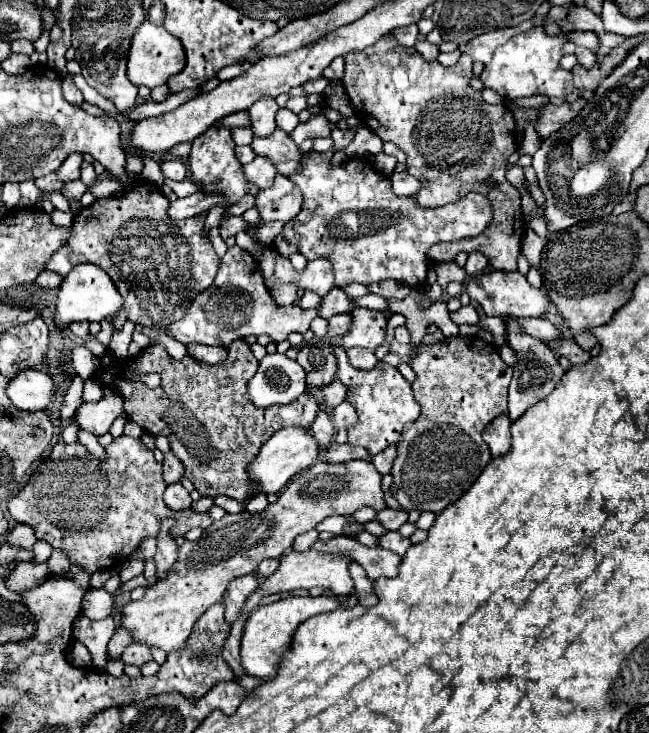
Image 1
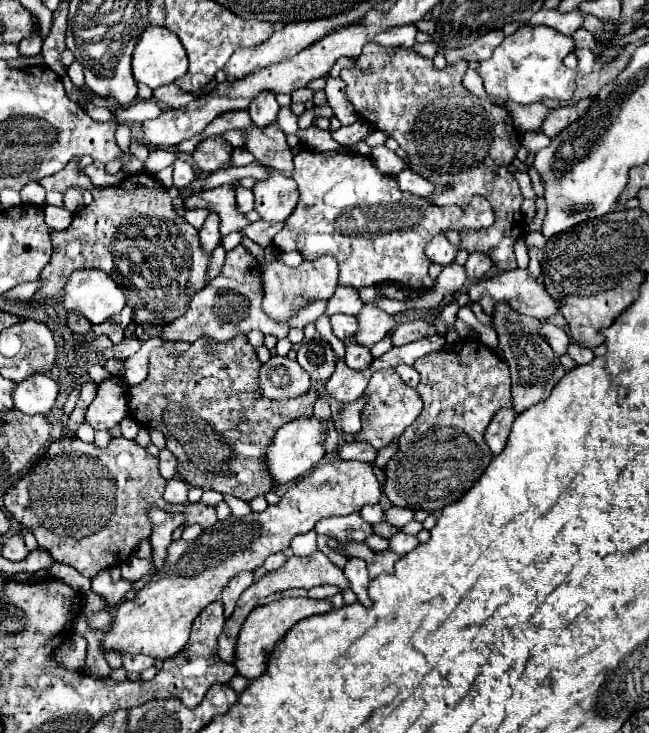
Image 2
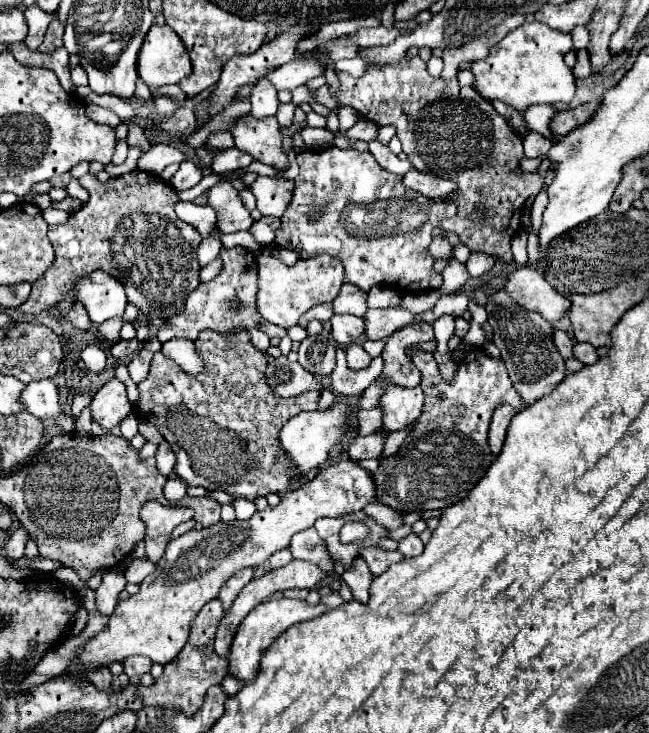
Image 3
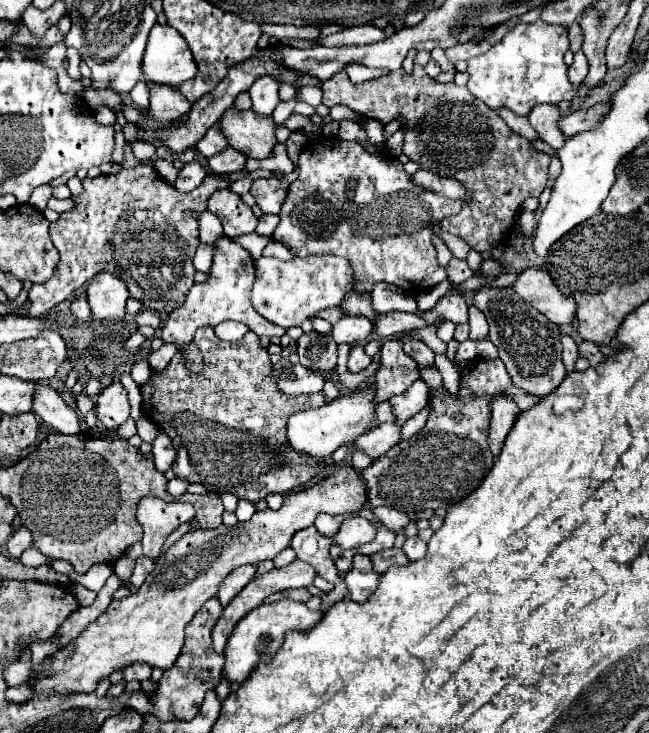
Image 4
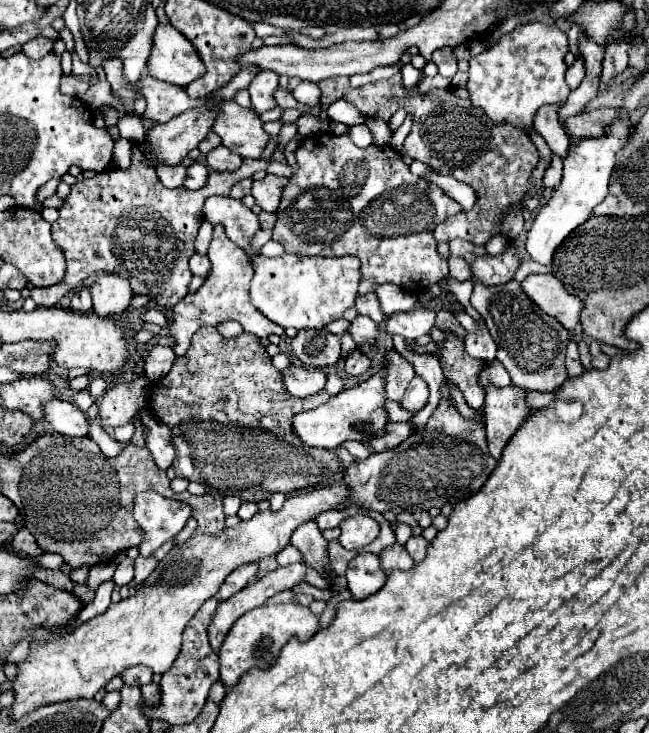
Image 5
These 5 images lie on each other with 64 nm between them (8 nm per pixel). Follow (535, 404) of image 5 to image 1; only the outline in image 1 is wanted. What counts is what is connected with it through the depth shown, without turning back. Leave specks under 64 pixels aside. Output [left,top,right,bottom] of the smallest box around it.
[392,336,512,514]

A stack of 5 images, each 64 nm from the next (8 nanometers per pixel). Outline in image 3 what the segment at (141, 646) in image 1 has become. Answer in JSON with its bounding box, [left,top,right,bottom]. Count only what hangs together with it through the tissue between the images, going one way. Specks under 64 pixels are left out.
[124,656,152,676]

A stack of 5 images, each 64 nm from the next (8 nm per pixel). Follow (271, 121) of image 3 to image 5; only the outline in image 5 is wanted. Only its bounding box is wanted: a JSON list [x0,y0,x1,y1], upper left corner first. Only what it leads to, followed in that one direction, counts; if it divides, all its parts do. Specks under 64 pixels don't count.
[212,100,270,158]

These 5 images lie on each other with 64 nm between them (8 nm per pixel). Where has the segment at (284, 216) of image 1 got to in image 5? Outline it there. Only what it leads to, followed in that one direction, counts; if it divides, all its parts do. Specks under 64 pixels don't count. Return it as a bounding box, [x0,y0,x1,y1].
[252,174,288,212]

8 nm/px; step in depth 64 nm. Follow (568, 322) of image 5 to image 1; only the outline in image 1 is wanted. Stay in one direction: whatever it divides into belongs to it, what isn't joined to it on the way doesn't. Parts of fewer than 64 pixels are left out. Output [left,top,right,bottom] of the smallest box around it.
[464,270,548,316]

